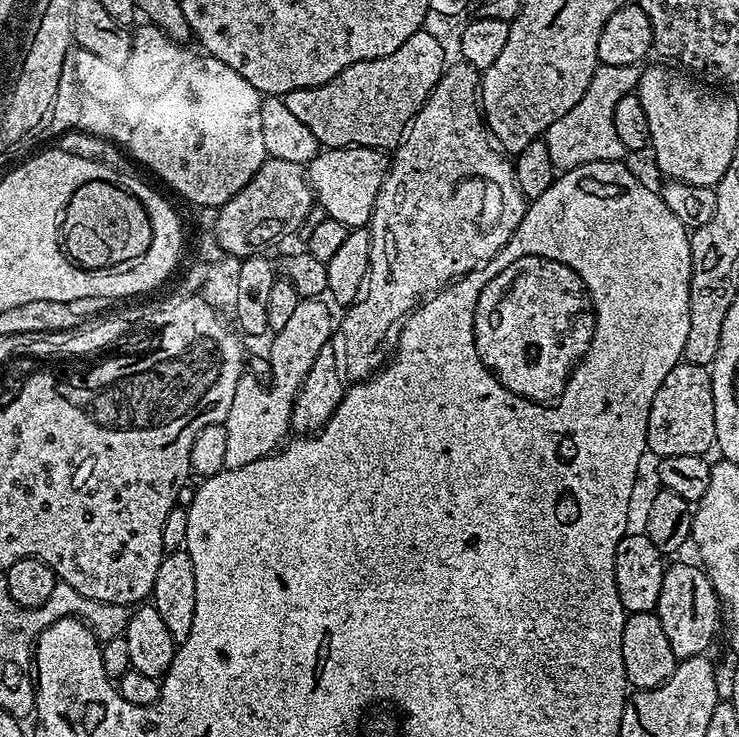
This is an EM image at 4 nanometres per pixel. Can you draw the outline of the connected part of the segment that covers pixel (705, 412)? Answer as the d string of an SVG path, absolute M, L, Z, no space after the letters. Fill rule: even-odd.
M681 362L666 374L648 419L647 451L656 458L665 456L704 456L713 451L716 442L714 430L714 390L712 373L705 365Z

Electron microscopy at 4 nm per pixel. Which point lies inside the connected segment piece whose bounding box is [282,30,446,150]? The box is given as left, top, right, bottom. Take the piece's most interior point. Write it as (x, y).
(369, 105)

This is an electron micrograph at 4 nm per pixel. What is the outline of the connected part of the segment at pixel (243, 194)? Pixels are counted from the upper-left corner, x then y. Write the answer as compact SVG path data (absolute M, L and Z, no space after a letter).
M265 160L264 164L216 213L216 234L221 250L229 257L255 256L265 251L267 244L288 236L300 228L300 223L314 212L312 187L308 185L306 168L294 162Z

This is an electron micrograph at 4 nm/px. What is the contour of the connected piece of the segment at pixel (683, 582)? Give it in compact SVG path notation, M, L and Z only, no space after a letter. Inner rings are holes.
M699 563L672 564L664 570L662 594L658 594L656 616L662 622L662 630L670 641L670 650L674 650L677 661L691 656L703 656L709 650L716 636L716 627L722 624L722 605L716 597L714 586L708 573Z

